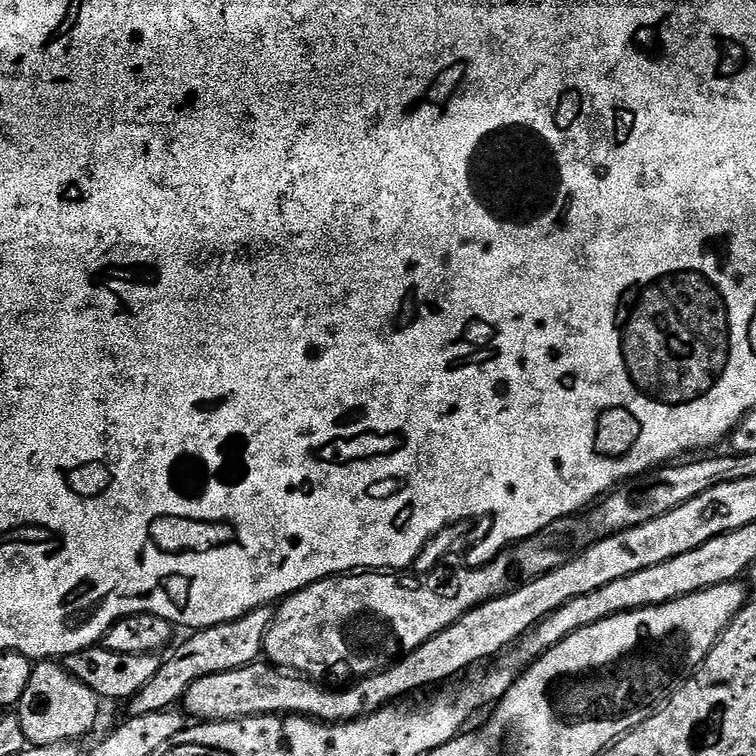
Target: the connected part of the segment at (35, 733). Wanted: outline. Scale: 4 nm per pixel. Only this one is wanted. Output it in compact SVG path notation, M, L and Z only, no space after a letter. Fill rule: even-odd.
M55 659L33 663L26 694L22 694L18 705L22 734L26 734L32 746L50 746L67 740L83 741L83 736L95 726L100 707L100 697L90 690L90 686L78 682L78 678L74 678L63 663Z

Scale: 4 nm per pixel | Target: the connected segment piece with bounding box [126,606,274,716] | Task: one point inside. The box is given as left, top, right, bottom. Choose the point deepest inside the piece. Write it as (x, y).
(219, 649)

